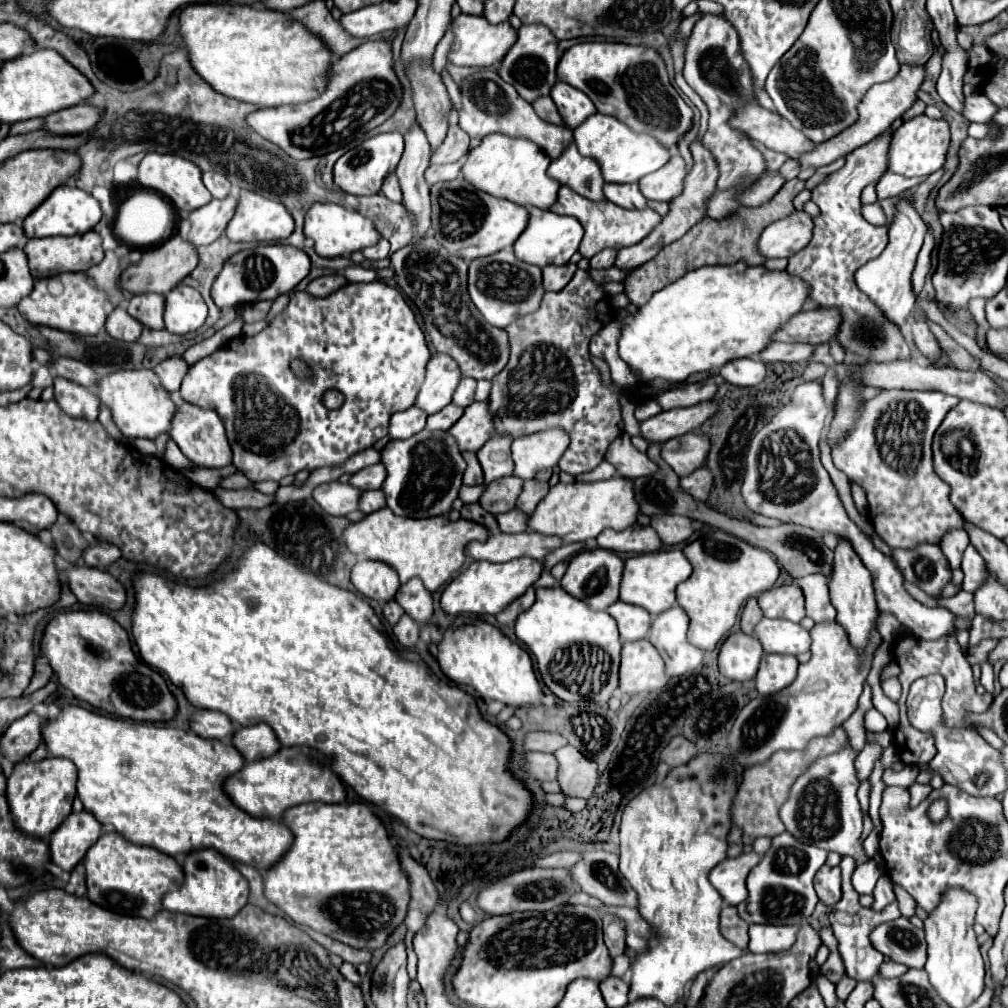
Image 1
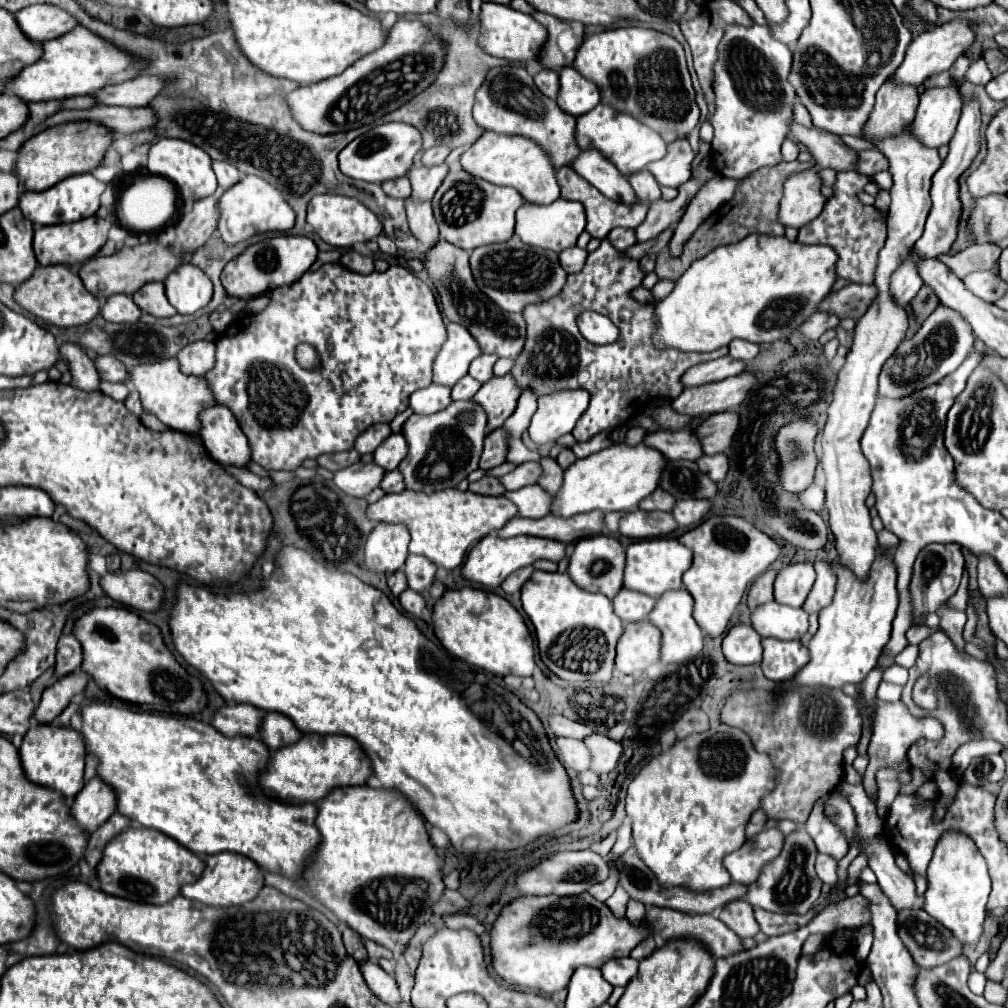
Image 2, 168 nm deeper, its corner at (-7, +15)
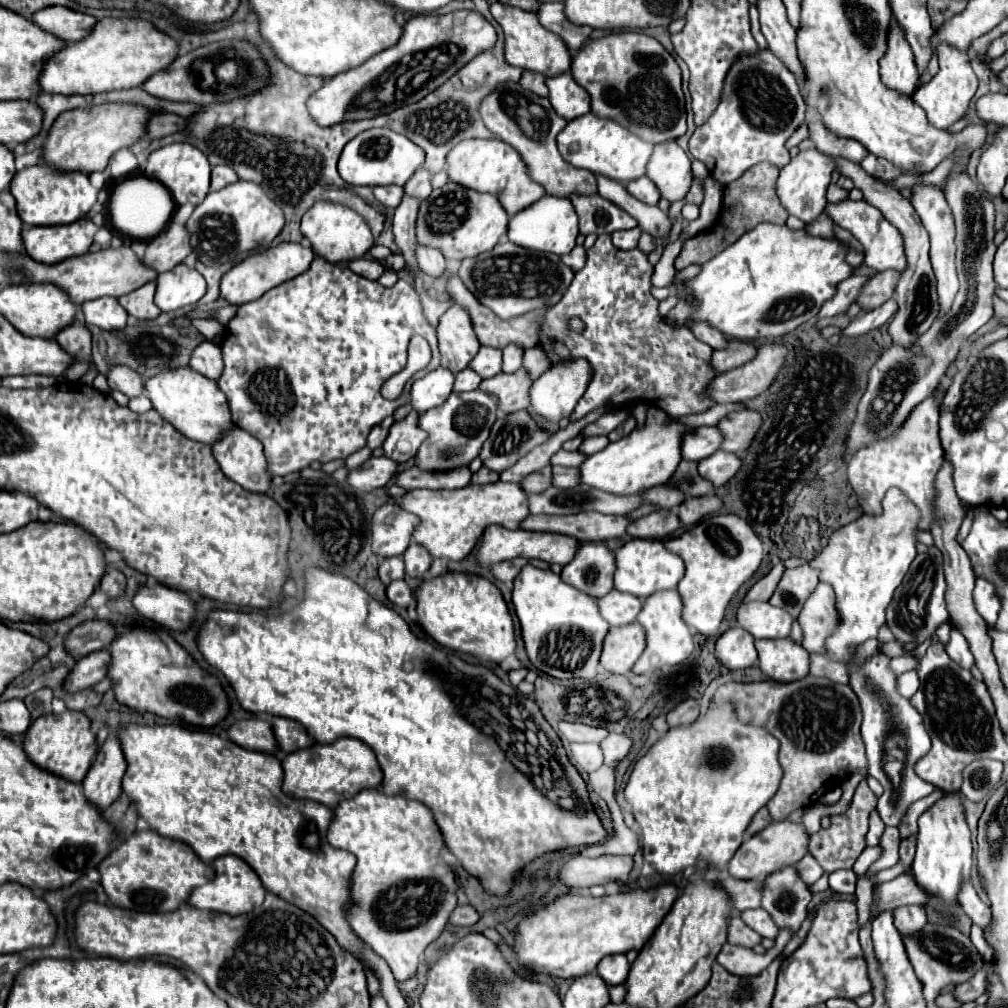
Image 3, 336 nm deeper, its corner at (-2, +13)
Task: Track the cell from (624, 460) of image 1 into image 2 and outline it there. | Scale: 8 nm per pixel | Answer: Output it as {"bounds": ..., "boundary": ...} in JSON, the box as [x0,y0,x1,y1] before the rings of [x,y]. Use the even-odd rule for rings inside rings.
{"bounds":[641,430,703,460],"boundary":[[[691,430],[647,432],[641,444],[661,452],[667,460],[697,460],[703,456],[701,446]]]}

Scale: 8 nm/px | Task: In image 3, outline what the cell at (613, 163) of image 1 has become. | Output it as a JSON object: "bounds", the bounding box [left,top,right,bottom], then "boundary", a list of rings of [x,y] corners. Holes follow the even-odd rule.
{"bounds":[558,114,654,184],"boundary":[[[584,114],[580,118],[570,120],[566,128],[558,134],[558,150],[566,162],[622,184],[646,174],[646,164],[652,156],[652,148],[654,146],[650,142],[636,138],[620,124],[608,118],[598,118],[594,114]]]}

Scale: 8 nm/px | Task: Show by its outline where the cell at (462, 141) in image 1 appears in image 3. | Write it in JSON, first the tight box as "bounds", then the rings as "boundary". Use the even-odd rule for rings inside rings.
{"bounds":[404,170,432,200],"boundary":[[[418,170],[404,186],[404,196],[416,196],[418,200],[426,198],[430,192],[432,192],[432,186],[430,186],[430,172],[426,170]]]}

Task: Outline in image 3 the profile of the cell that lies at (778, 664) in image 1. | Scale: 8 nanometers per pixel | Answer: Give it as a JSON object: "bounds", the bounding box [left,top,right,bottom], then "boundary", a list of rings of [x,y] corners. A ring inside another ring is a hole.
{"bounds":[756,638,810,682],"boundary":[[[792,638],[756,640],[758,666],[762,672],[778,682],[794,682],[808,674],[810,654]]]}

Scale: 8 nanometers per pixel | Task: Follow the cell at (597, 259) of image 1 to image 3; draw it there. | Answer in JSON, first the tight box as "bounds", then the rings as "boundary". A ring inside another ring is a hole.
{"bounds":[612,226,642,250],"boundary":[[[638,226],[630,228],[630,230],[620,230],[620,232],[612,234],[612,242],[620,250],[632,250],[632,248],[636,248],[640,234],[642,234],[642,230]]]}

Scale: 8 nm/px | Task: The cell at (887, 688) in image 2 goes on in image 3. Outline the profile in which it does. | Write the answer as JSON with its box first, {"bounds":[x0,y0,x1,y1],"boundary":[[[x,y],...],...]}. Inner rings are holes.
{"bounds":[898,670,920,698],"boundary":[[[910,670],[910,672],[904,672],[898,676],[898,690],[906,698],[912,698],[914,692],[918,690],[918,686],[920,686],[920,678],[918,678],[916,670]]]}

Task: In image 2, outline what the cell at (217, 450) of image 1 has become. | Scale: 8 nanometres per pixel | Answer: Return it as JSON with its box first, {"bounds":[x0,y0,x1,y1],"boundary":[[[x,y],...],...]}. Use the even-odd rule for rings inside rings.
{"bounds":[199,404,251,466],"boundary":[[[213,404],[199,414],[201,428],[199,436],[203,440],[209,456],[225,466],[245,466],[251,458],[249,444],[241,432],[235,416],[229,408]]]}

